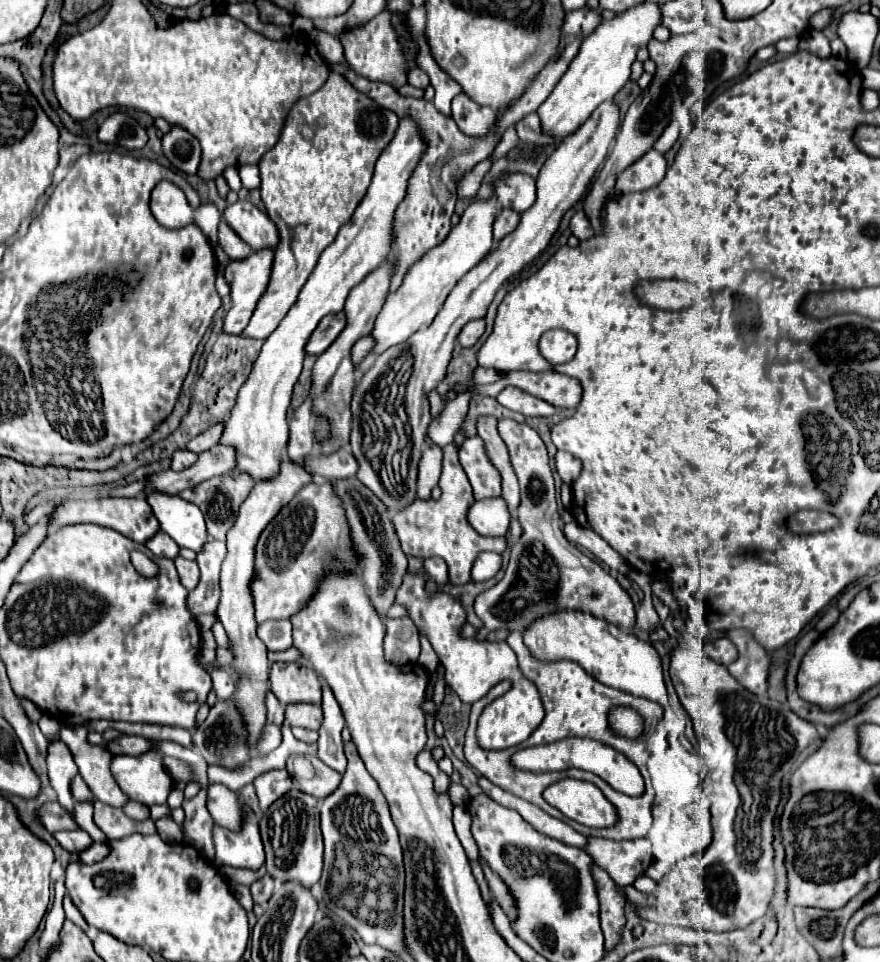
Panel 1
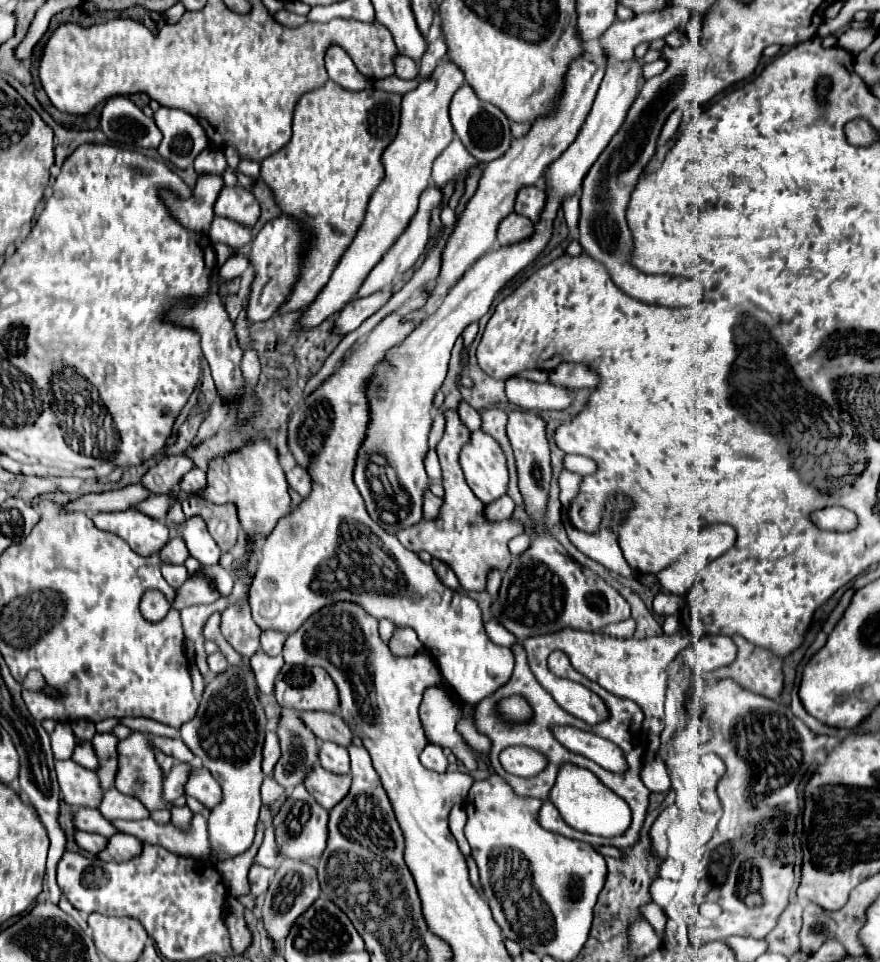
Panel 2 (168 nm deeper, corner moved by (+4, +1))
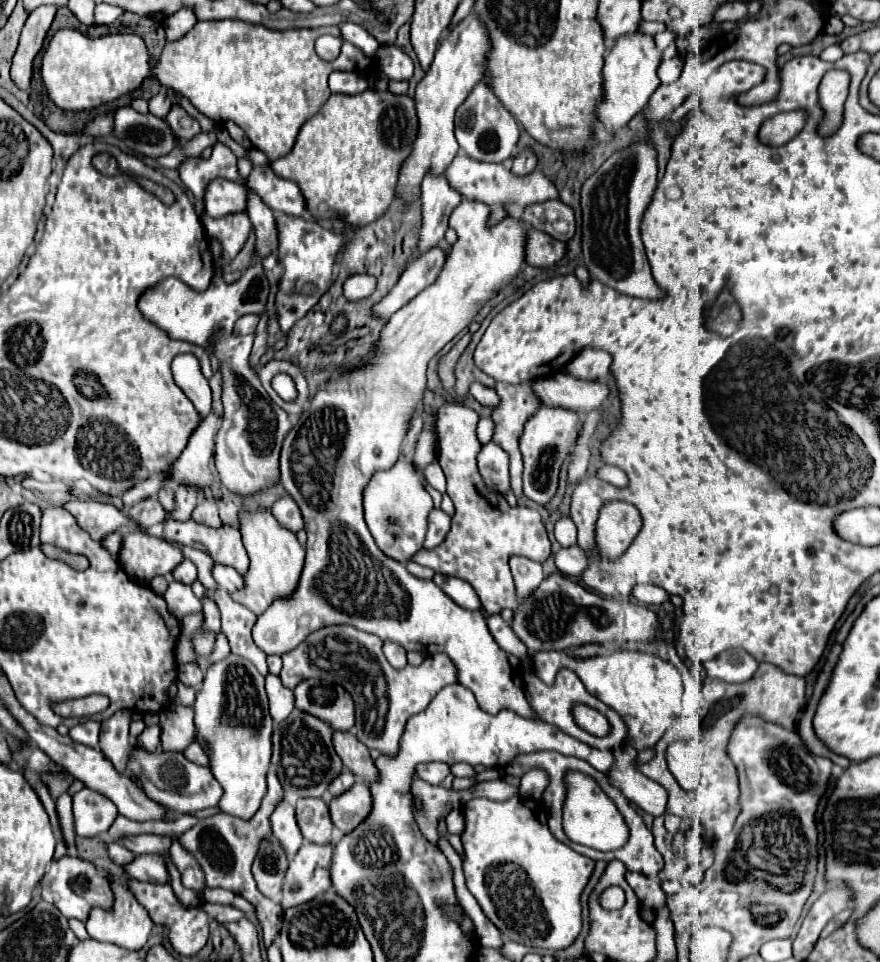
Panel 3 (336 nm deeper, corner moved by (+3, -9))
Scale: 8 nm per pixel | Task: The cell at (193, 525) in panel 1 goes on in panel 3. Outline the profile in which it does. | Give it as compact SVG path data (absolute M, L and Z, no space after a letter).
M214 562L210 570L212 570L212 576L214 576L214 580L218 582L218 586L222 586L224 590L228 590L230 594L236 592L238 588L242 588L242 576L240 576L234 568L222 566L222 564Z

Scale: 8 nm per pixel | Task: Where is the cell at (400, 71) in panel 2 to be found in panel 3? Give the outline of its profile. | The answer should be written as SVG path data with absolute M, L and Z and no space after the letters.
M386 44L378 48L376 64L390 80L410 80L414 72L412 60L394 44Z

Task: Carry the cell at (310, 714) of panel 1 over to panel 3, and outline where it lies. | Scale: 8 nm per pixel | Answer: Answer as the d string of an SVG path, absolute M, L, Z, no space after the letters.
M334 730L334 750L338 752L344 766L360 780L372 782L378 776L378 770L370 758L368 748L358 742L354 732L338 732Z

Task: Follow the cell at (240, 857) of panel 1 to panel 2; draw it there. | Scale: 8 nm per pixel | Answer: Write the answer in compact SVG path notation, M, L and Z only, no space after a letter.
M243 658L241 666L229 666L205 686L193 720L181 726L183 742L195 756L201 758L203 766L215 776L215 780L223 788L221 802L209 814L211 846L223 858L243 854L253 844L261 808L259 788L265 776L261 770L265 732L267 716L263 704L259 702L257 682L247 658Z

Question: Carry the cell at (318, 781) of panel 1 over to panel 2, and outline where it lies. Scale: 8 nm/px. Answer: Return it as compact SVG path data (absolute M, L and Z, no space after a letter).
M317 766L311 774L311 782L307 782L305 786L315 800L325 808L325 810L333 810L333 806L337 806L341 802L341 798L347 796L349 788L351 788L351 776L337 776L333 772L325 772L321 766Z

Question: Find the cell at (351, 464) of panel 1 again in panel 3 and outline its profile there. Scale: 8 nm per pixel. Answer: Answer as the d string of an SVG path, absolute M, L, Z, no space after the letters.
M282 496L278 502L274 502L272 506L272 512L276 516L276 520L286 526L288 530L292 532L298 532L300 528L304 528L304 520L302 520L302 514L300 514L300 508L298 504L294 502L292 496Z

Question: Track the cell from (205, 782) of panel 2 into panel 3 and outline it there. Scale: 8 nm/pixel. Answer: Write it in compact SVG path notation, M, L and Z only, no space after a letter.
M132 750L128 770L126 774L136 774L138 780L144 786L146 796L150 800L164 804L168 808L174 808L182 814L192 812L192 810L204 810L204 808L214 808L218 806L218 800L222 798L222 788L214 780L214 776L208 772L208 768L196 766L184 758L182 752L144 752L144 750Z

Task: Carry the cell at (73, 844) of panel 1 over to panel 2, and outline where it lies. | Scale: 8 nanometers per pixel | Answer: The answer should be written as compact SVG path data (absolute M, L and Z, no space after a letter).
M75 832L75 840L85 852L91 852L91 854L99 854L107 846L107 838L105 836L91 834L91 832Z

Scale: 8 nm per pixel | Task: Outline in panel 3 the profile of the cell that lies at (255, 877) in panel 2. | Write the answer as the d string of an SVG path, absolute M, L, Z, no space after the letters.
M274 838L270 842L262 842L252 866L252 874L258 884L258 890L266 898L274 898L280 892L286 868L288 868L288 858L282 852L280 844Z

